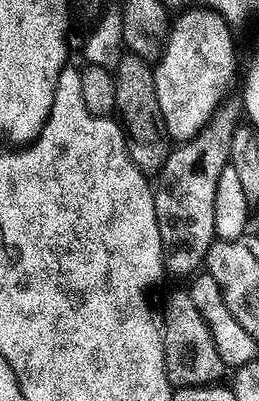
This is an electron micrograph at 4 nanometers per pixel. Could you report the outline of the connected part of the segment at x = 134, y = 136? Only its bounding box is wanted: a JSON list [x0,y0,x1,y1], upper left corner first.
[114,52,173,175]

